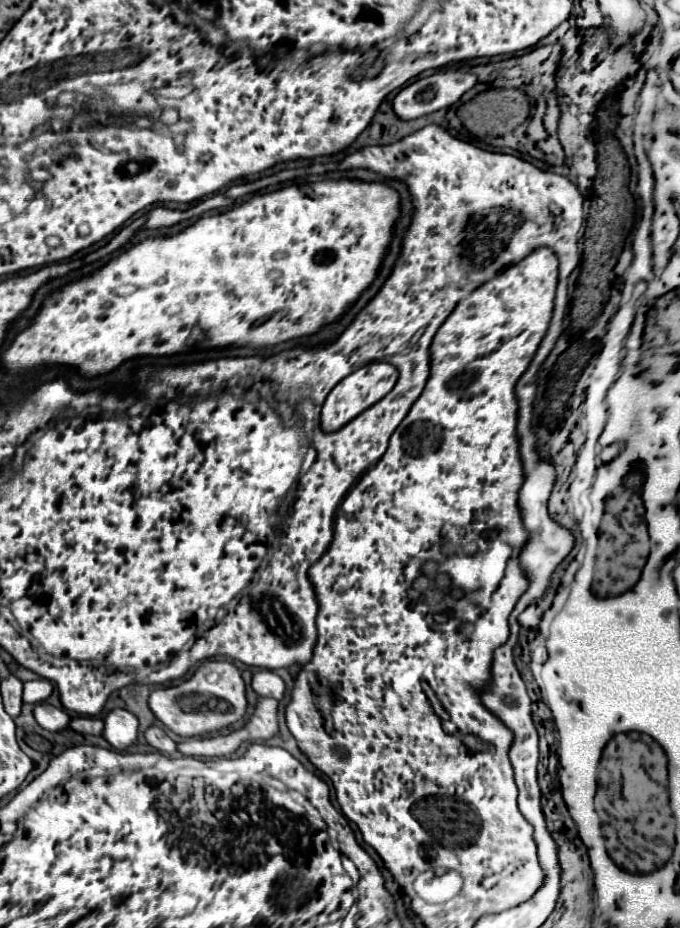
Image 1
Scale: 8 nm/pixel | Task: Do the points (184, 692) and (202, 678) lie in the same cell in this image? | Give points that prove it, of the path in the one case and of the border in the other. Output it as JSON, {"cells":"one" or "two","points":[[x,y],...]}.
{"cells":"one","points":[[192,683]]}

